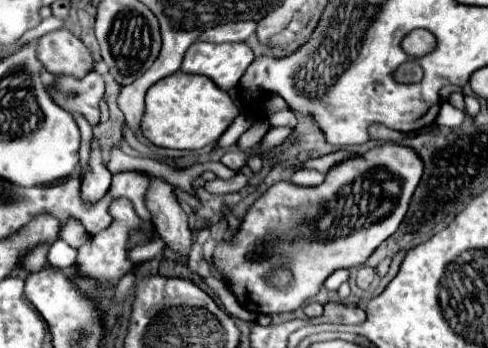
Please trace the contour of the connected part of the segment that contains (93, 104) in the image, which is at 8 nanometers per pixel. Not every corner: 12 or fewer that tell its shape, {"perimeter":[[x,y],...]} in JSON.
{"perimeter":[[55,76],[47,88],[63,110],[99,124],[103,78]]}

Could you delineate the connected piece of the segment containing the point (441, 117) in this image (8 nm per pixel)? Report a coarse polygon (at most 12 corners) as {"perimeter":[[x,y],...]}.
{"perimeter":[[443,102],[435,122],[441,128],[461,126],[465,114]]}

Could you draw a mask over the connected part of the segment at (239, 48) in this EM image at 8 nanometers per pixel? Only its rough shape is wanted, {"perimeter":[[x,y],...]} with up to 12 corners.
{"perimeter":[[193,42],[181,70],[219,88],[237,86],[253,62],[245,42]]}

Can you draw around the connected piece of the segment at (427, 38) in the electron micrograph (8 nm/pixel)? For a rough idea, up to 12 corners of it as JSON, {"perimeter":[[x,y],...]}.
{"perimeter":[[413,30],[401,42],[411,58],[415,50],[435,50],[429,30]]}

